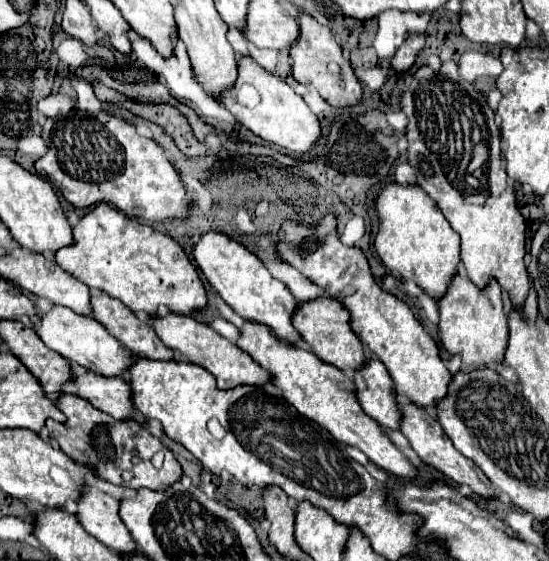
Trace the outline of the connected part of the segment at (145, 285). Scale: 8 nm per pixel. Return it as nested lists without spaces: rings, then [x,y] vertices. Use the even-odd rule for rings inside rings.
[[[106,202],[92,206],[72,228],[74,242],[56,250],[54,260],[90,288],[122,300],[134,312],[158,314],[164,306],[178,314],[206,306],[206,292],[186,252],[170,236],[128,218]]]

